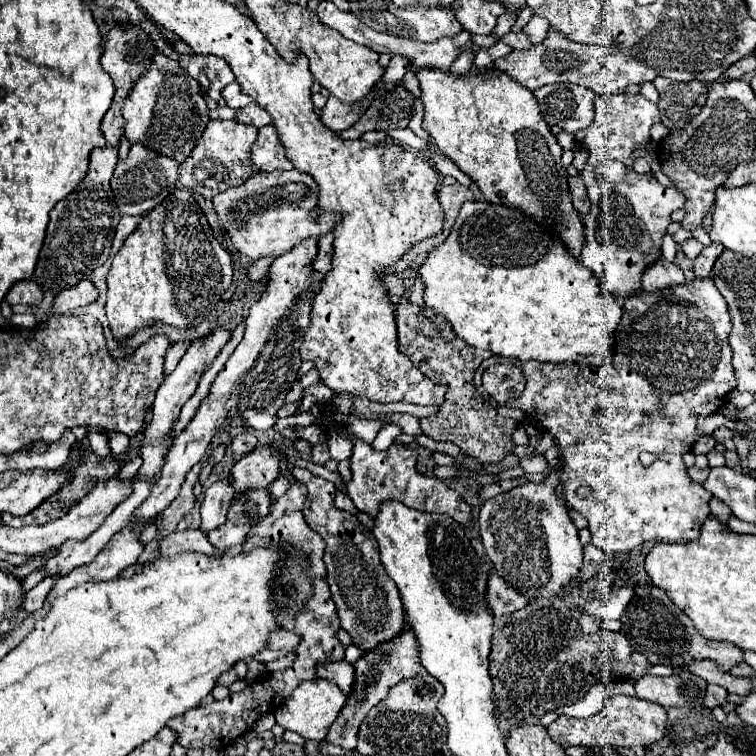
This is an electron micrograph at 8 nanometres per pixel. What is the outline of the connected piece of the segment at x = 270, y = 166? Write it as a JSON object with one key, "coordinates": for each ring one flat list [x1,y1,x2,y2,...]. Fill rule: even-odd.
{"coordinates":[[274,125,258,129,258,139,252,145,252,161,260,171,266,173,276,169,294,169,294,163,286,157,286,147,280,143]]}

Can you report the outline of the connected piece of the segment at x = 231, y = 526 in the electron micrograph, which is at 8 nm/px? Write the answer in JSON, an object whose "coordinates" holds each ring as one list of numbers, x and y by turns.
{"coordinates":[[250,489,244,493,236,493,228,509,226,523,208,533,210,543,220,551,240,547,246,541,248,531,270,513,272,505,274,503,268,489]]}

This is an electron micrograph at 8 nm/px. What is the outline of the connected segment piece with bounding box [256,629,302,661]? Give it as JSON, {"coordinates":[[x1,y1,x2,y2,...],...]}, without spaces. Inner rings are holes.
{"coordinates":[[280,629,278,633,274,633,274,637,270,639,270,645,262,653,258,653,256,659,260,659,260,661,276,661,276,659,292,653,298,647,300,639,302,637,298,633]]}

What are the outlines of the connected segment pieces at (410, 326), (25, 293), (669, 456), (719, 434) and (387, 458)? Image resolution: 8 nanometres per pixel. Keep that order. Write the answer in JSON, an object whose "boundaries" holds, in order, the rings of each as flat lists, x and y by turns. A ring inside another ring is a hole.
{"boundaries":[[[404,299,396,307,396,327,398,327,398,349,412,359,412,363,432,381,446,383,448,393,446,401,440,405,440,411,432,417,420,419,420,427,424,435,434,441,450,441,456,443,462,455,480,461,482,465,500,463,506,455,516,447,512,441,512,433,518,427,518,421,510,417,502,417,496,413,492,405,486,405,482,395,476,391,472,377,482,361,490,359,490,351,478,351,472,345,466,345,464,339,454,335,450,323,434,313,428,305,414,305]],[[26,279,26,281,16,281,8,295,6,295,6,301,10,305,16,305,16,303,24,303,24,305,36,305,40,303,42,299,42,289,38,287,38,283,34,283,32,279]],[[694,277,692,281,674,285,674,287,666,287,660,291,644,291,638,289,634,291,630,297,624,299,624,315,622,321,618,325,616,331,616,345,614,345,614,359,608,365,600,365,600,367,592,367,592,365,584,365,584,363,542,363,542,361,520,361,520,367,528,379,524,393,514,399,510,403,510,407,518,407,522,411,526,411,530,415,530,419,542,427,544,431,548,431,560,451,560,461,566,463,562,465,562,473,560,473,560,481,566,485,566,499,570,501,570,505,582,513,588,521,588,529,592,533,592,543,598,545,600,549,604,549,604,553,622,552,628,553,630,549,642,545,642,543,688,543,688,541,696,541,700,535,700,527,702,523,708,519,710,509,708,509,708,501,712,499,712,493,706,491,700,483,694,483,688,475,686,475,686,465,682,463,682,455,688,453,694,443,702,437,696,421,700,415,712,415,718,413,726,407,730,391,736,387,736,375,734,375,734,367,732,367,732,353,730,353,730,345,728,345,728,335,730,335,730,315,726,309,726,301,722,297,722,293,716,289,712,277,700,279],[580,485,588,485,592,487,592,495,590,499,578,499,576,497,576,489]],[[720,427,720,429,716,429,716,431,712,433,712,437,714,437,718,443,722,443,722,445,724,445,728,451,736,451,736,445,734,445,734,441,732,441,734,433,732,433,730,429]],[[352,437,354,443,354,453,350,457,350,473,352,479,346,485,346,491,350,499,354,501,358,511,366,511,374,517,378,513,378,505,386,499,396,499,402,501,408,507,420,509,420,511,430,511,430,513,448,513,452,519,460,521,462,525,470,525,470,507,460,495,450,489,442,479,438,477,428,477,416,471,416,453,406,449,404,445,390,445,386,451,376,453,372,447,356,437]]]}

